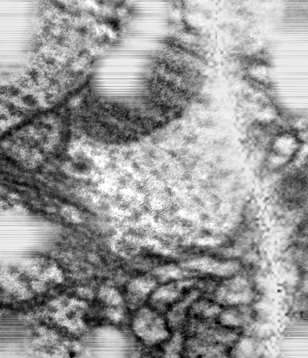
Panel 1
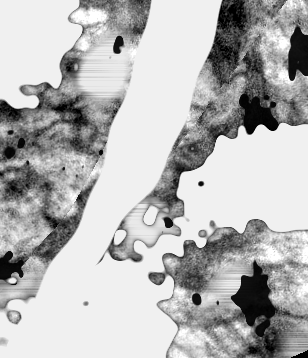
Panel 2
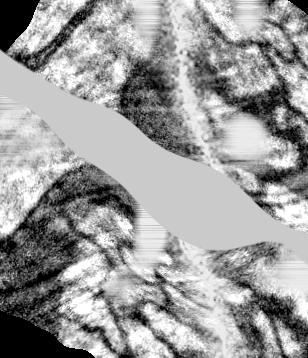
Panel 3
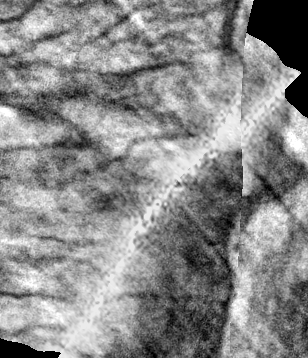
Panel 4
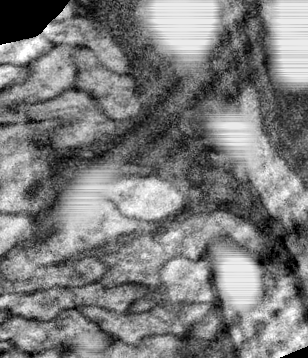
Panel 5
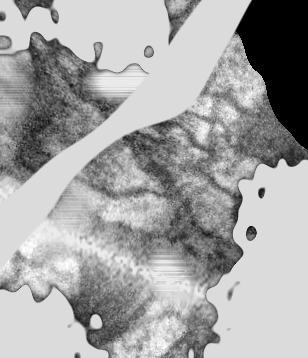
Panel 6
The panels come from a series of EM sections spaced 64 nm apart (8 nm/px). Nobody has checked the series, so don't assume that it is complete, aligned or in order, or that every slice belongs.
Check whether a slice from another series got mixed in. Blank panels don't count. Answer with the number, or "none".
1

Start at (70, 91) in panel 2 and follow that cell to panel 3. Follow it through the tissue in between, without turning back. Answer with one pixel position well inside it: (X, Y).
(139, 288)

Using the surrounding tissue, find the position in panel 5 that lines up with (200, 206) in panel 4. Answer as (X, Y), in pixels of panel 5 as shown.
(208, 165)

